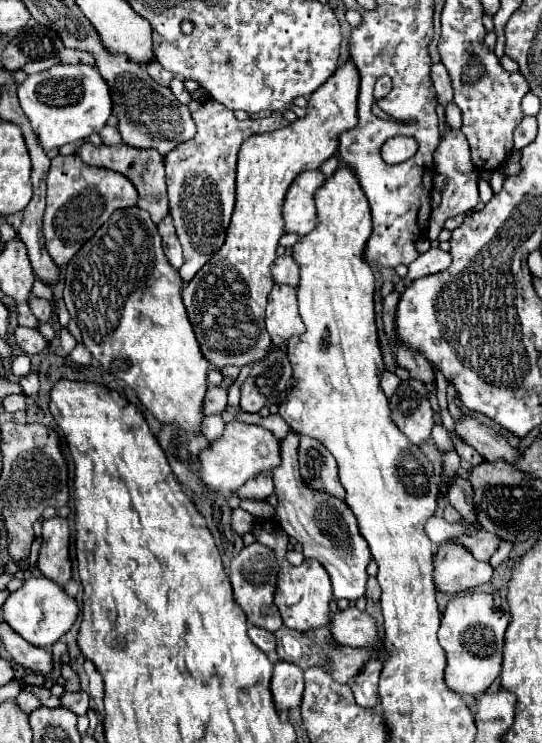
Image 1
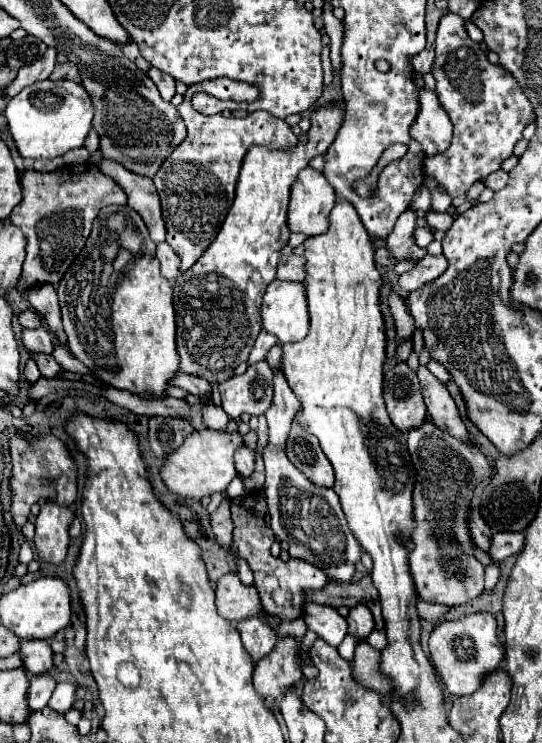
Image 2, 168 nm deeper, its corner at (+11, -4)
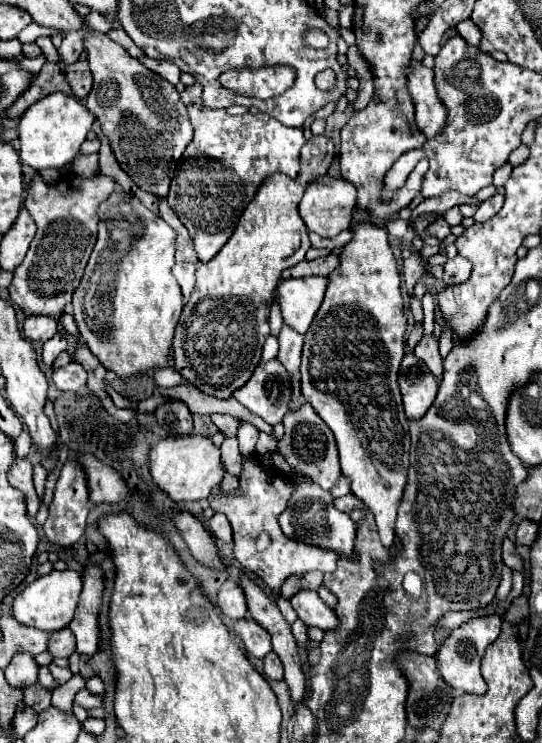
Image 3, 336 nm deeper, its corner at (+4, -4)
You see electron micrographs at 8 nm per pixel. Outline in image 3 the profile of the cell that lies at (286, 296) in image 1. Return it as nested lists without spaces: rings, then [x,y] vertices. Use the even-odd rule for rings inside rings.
[[[302,277],[286,279],[276,289],[276,301],[282,311],[282,319],[294,331],[304,335],[324,299],[326,277]]]

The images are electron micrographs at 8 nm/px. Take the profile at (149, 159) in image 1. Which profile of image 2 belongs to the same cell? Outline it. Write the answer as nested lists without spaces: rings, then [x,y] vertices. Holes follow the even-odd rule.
[[[103,159],[103,163],[99,163],[101,173],[109,173],[109,177],[115,179],[115,183],[119,183],[127,197],[129,197],[129,207],[135,209],[143,221],[147,223],[149,231],[151,231],[151,239],[155,243],[165,241],[165,221],[161,217],[161,207],[159,207],[159,197],[157,197],[157,189],[153,185],[153,181],[149,177],[139,177],[135,173],[129,173],[125,167],[121,167],[119,163],[107,161]]]

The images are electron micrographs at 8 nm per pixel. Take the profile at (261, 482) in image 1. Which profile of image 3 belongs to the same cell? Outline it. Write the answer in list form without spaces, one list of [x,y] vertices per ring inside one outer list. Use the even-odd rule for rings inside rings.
[[[246,421],[240,423],[238,427],[238,443],[240,443],[240,455],[246,457],[246,455],[252,455],[254,453],[254,447],[256,447],[256,441],[258,441],[258,429]]]

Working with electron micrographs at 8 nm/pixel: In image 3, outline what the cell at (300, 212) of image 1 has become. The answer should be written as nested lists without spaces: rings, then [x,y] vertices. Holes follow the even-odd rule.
[[[324,175],[306,187],[306,193],[300,201],[300,217],[308,227],[308,231],[318,233],[320,237],[336,237],[340,231],[350,227],[354,205],[356,205],[356,187],[350,181]]]

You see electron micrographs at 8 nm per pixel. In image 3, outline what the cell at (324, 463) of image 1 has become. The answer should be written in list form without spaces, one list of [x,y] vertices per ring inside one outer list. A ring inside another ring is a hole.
[[[304,403],[300,411],[288,413],[282,419],[282,425],[284,425],[284,437],[276,445],[276,453],[282,455],[292,469],[304,473],[312,481],[318,481],[322,489],[332,489],[340,477],[340,463],[332,431],[324,425],[324,421],[320,421],[316,411],[308,403]]]

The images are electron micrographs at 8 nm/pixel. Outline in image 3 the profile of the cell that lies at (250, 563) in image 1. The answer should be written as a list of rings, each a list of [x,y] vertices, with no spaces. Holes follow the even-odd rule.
[[[228,579],[218,593],[218,607],[220,611],[230,617],[232,621],[236,619],[244,619],[248,613],[248,605],[246,605],[246,597],[244,591],[240,589],[240,585],[234,579]]]

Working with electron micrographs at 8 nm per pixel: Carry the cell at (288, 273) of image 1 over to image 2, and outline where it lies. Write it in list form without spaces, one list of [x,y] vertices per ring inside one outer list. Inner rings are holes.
[[[287,255],[277,267],[277,279],[281,281],[303,281],[305,279],[305,257]]]

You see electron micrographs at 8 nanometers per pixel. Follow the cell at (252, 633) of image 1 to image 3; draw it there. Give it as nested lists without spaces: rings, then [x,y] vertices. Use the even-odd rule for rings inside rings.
[[[240,619],[234,623],[234,633],[238,635],[238,639],[242,639],[248,655],[262,659],[272,651],[272,641],[268,631],[264,631],[264,627],[260,627],[260,623],[256,623],[254,619]]]

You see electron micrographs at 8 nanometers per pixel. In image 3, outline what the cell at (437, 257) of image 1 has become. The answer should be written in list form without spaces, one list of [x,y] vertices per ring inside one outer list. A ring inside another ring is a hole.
[[[456,255],[454,259],[448,259],[446,265],[444,265],[444,283],[446,285],[456,285],[460,281],[466,281],[468,275],[470,275],[470,269],[472,269],[472,263],[460,255]]]

